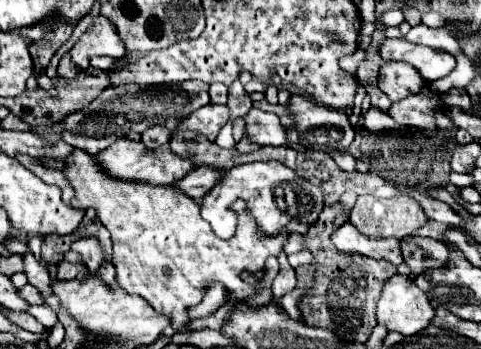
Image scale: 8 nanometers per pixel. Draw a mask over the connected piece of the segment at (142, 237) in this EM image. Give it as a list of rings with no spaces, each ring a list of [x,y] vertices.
[[[73,150],[71,156],[63,158],[63,164],[63,174],[75,190],[71,206],[83,210],[95,208],[101,224],[111,234],[113,266],[117,268],[119,286],[143,296],[157,312],[171,316],[171,326],[177,332],[187,330],[187,308],[203,298],[207,282],[225,284],[231,290],[231,302],[255,294],[259,284],[245,284],[239,272],[261,270],[267,256],[277,256],[289,238],[285,232],[277,236],[259,232],[255,220],[247,212],[247,204],[237,200],[231,206],[237,214],[237,230],[233,238],[221,240],[201,218],[201,206],[171,184],[153,186],[113,178],[95,156],[89,156],[85,150]]]

